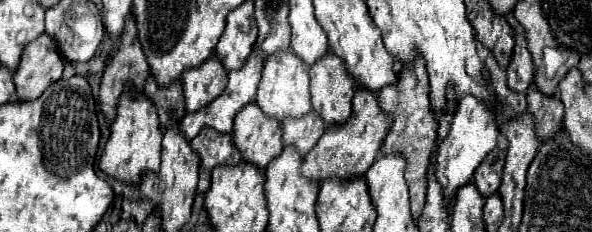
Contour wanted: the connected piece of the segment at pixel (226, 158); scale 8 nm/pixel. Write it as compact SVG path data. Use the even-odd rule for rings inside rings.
M202 128L202 134L190 140L190 146L200 156L200 182L198 194L206 194L210 188L210 172L218 164L238 164L242 160L242 152L234 148L234 140L230 134L214 132L214 128Z

